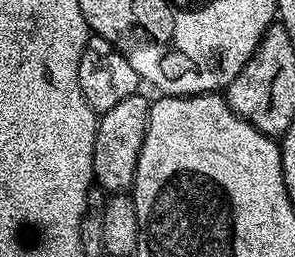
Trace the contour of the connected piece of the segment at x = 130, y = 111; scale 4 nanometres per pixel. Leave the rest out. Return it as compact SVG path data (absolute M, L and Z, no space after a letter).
M137 92L126 96L120 104L114 104L106 113L99 115L92 153L92 172L108 192L122 192L131 187L136 178L136 165L142 152L142 144L148 127L149 99Z

